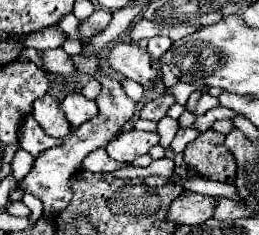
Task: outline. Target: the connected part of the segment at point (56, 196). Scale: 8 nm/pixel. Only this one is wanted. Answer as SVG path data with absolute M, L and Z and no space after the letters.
M76 54L74 58L74 64L76 68L80 68L82 72L86 72L88 76L92 76L96 82L100 82L102 90L96 98L96 106L98 106L98 116L90 118L88 122L84 122L78 130L74 130L74 134L70 134L66 138L66 142L62 146L56 146L56 148L50 148L46 150L46 154L40 154L36 160L34 160L34 168L32 172L20 182L20 186L24 190L28 190L30 194L38 196L42 202L44 202L44 216L46 218L54 218L58 216L68 204L70 204L70 198L72 198L72 190L70 190L70 178L80 170L82 166L82 160L92 152L92 150L98 150L98 148L106 148L110 140L116 138L116 134L120 132L120 128L134 116L136 112L136 104L134 100L130 100L120 82L110 78L108 74L102 72L100 68L100 62L96 56L82 56L82 54Z

